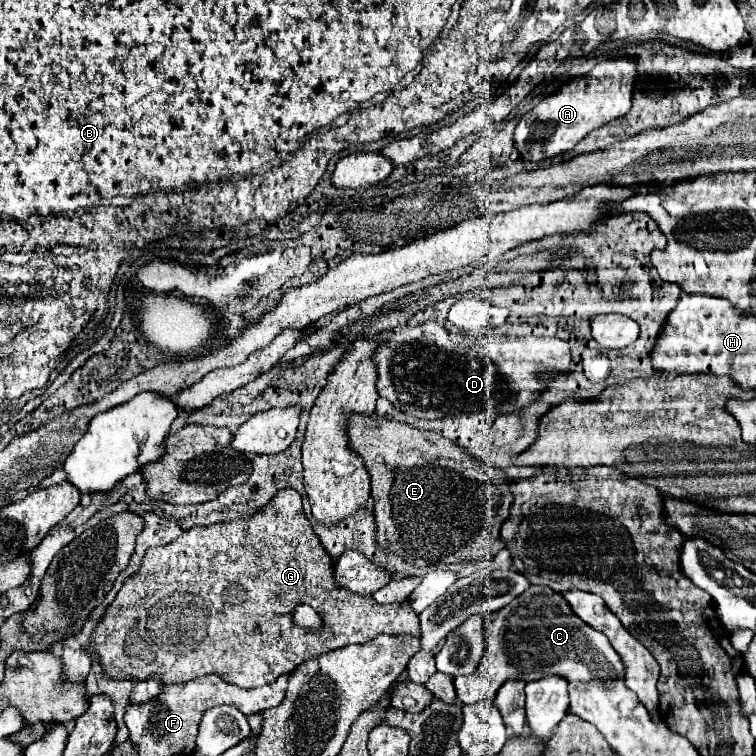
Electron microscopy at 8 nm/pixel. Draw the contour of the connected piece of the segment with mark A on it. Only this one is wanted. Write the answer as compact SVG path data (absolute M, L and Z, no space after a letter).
M633 57L615 59L615 77L599 77L591 87L569 81L555 93L539 101L517 125L513 141L519 151L519 157L527 163L541 163L553 159L555 155L571 151L589 131L603 127L605 123L619 119L629 113L631 97L635 93L635 69L637 63Z

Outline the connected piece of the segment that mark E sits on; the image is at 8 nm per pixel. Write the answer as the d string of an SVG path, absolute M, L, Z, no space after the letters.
M375 413L373 417L351 417L349 437L353 451L363 457L365 467L371 475L371 497L375 501L375 519L377 519L375 537L381 547L393 549L407 563L417 567L443 565L445 545L447 545L447 563L479 561L491 557L493 551L503 547L499 531L501 525L509 519L513 493L509 491L509 481L493 473L493 467L489 463L471 457L459 445L441 435L417 431L405 423L385 421L385 417L381 417L379 413Z

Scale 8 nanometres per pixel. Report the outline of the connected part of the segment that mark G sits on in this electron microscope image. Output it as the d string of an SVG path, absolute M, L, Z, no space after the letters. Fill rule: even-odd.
M283 489L251 517L209 527L191 527L173 543L147 549L137 577L129 577L121 587L97 631L91 635L91 645L107 677L141 681L151 675L163 675L167 683L187 683L203 675L219 675L225 683L253 689L273 683L279 675L291 673L303 661L315 659L331 649L367 643L381 633L421 635L419 615L411 609L409 601L379 605L371 595L357 595L339 587L333 575L333 559L305 517L301 495L295 489ZM301 603L319 613L323 619L319 629L299 627L293 621L293 611Z

